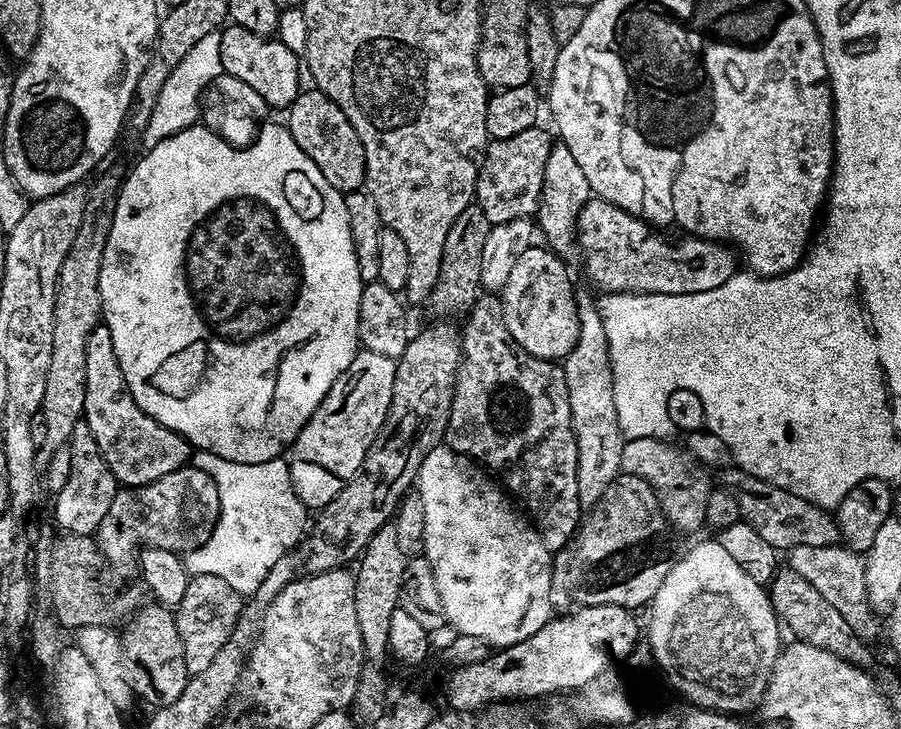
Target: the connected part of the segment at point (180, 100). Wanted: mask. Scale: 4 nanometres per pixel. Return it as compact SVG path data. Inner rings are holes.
M215 31L206 34L206 38L201 38L188 51L186 58L182 58L182 62L178 62L178 66L174 66L170 78L166 78L166 82L162 86L162 94L158 94L158 102L154 102L154 110L150 110L150 122L146 122L146 126L142 130L143 147L145 149L153 148L158 146L158 142L193 127L199 121L196 119L199 118L200 112L202 116L202 101L205 99L206 93L212 88L221 73L220 32Z

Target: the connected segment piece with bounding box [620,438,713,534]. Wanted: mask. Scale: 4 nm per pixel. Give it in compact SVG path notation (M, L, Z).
M634 438L633 440L625 440L624 445L622 446L622 462L620 463L621 473L625 476L641 476L644 481L651 488L656 489L656 499L660 502L660 509L664 511L664 516L668 519L668 523L672 525L673 529L677 533L683 534L683 532L696 532L701 527L702 529L706 524L706 502L710 499L710 494L712 493L713 485L708 484L708 480L703 476L705 473L703 471L696 472L697 465L694 463L691 456L688 455L687 451L683 447L675 448L675 443L659 440L658 438Z

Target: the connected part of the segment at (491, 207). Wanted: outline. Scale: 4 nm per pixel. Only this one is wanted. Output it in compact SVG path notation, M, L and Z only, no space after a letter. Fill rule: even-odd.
M537 126L522 130L522 134L514 134L514 138L492 140L484 149L474 202L491 224L527 220L537 215L542 194L542 173L546 171L546 158L550 158L554 143L553 133L549 129L548 132L543 126Z

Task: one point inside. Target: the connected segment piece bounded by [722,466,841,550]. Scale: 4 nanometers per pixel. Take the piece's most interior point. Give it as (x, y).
(786, 521)

